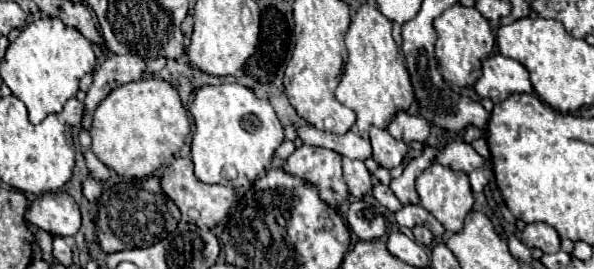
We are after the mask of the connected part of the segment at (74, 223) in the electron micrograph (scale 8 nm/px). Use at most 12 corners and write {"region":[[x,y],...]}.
{"region":[[65,191],[37,197],[25,219],[53,237],[75,235],[81,213]]}

